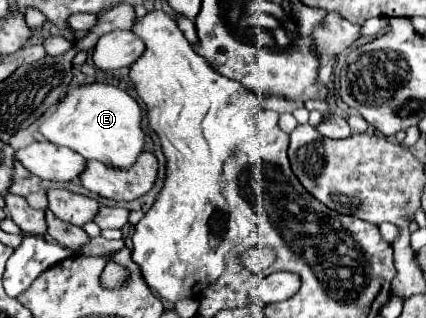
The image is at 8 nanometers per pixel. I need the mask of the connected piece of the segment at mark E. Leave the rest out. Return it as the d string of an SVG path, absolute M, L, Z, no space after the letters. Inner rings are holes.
M82 84L82 86L72 88L58 102L56 110L42 120L40 132L50 142L54 142L58 146L68 146L68 148L76 150L78 154L82 154L86 160L98 160L98 162L114 166L114 168L130 168L136 162L136 158L140 156L140 152L144 152L144 148L146 148L146 132L142 130L140 104L126 90L120 90L118 86L110 86L110 84Z

